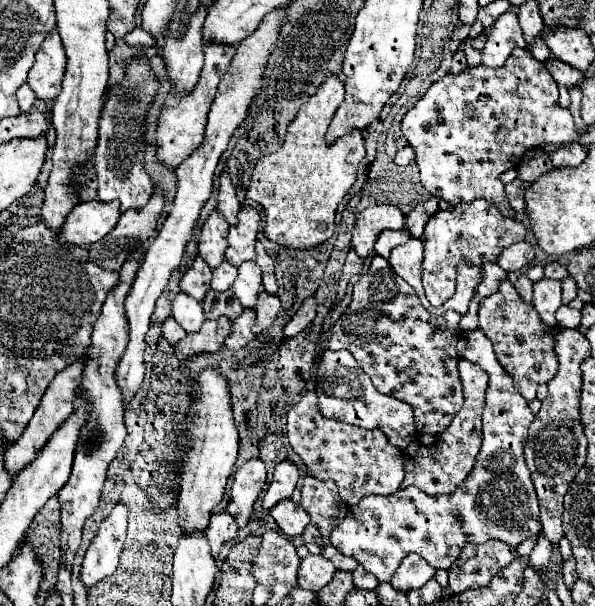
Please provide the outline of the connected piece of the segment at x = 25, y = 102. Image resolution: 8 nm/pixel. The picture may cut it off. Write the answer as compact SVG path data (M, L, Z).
M21 85L21 87L19 87L19 91L17 91L17 101L19 101L19 107L21 107L23 113L27 113L27 111L31 109L31 105L33 105L33 101L35 101L35 95L33 95L33 91L31 91L29 85Z

